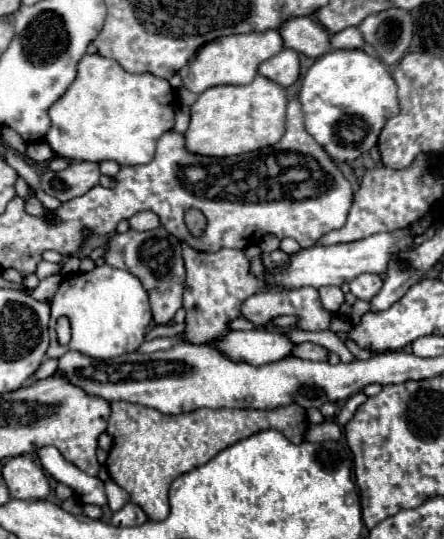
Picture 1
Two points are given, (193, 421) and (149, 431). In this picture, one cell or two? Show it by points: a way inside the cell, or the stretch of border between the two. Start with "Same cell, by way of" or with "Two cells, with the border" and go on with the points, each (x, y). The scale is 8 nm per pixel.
Same cell, by way of (170, 418)

